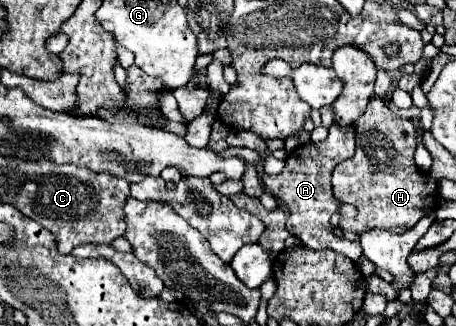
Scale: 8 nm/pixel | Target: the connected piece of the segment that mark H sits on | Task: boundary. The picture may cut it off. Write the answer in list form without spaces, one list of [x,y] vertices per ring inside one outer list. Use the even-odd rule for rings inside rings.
[[[374,98],[354,124],[354,130],[356,154],[352,160],[338,164],[332,174],[334,198],[358,208],[358,218],[354,224],[358,234],[366,228],[380,228],[394,234],[414,228],[412,222],[416,222],[420,214],[428,214],[428,208],[434,210],[438,198],[438,182],[414,164],[414,150],[418,146],[414,124],[406,118],[394,116],[386,104]]]

